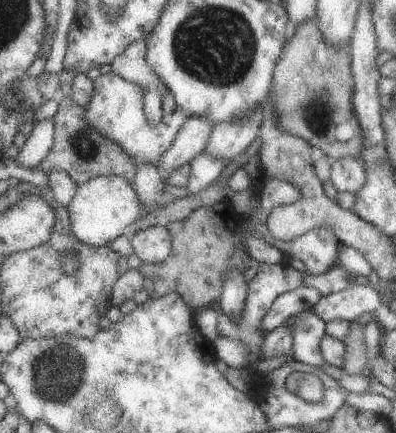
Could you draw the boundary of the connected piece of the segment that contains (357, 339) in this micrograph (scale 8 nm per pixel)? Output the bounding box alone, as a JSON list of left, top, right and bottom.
[340,320,368,374]

